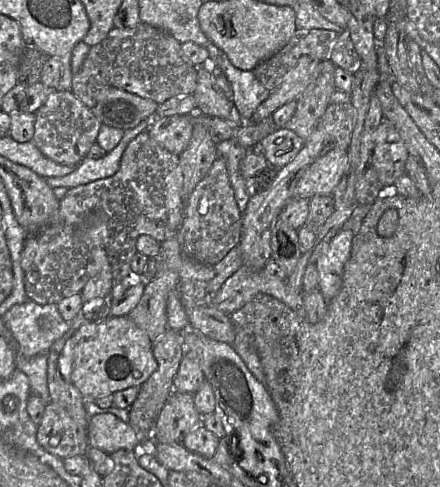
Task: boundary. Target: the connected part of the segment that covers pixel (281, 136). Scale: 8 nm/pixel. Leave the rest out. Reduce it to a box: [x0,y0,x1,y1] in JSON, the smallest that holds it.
[259,128,304,168]

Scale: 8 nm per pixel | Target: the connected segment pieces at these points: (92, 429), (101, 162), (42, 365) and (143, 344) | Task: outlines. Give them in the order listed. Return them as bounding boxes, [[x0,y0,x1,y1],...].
[[88,414,139,455],[44,121,151,189],[16,348,50,403],[59,316,156,399]]

